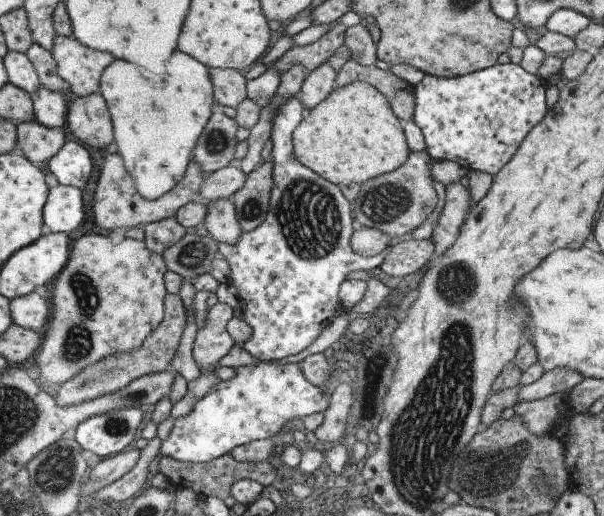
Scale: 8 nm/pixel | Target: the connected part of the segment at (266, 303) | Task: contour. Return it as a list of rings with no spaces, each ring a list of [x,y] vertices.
[[[297,95],[287,98],[276,109],[273,118],[271,119],[271,128],[269,129],[269,139],[271,141],[271,190],[269,193],[268,211],[264,216],[264,219],[260,222],[258,227],[255,227],[249,232],[240,232],[238,239],[233,244],[227,244],[224,242],[215,242],[218,258],[224,259],[226,263],[229,263],[230,272],[227,276],[228,283],[237,291],[237,299],[239,307],[244,312],[244,321],[250,326],[252,330],[251,337],[245,343],[241,343],[242,347],[252,355],[252,357],[261,361],[278,361],[278,359],[284,359],[284,357],[294,357],[296,353],[300,353],[302,349],[306,349],[316,337],[318,337],[320,331],[328,325],[336,316],[340,313],[344,313],[344,309],[341,307],[337,289],[338,286],[345,280],[346,273],[350,271],[366,271],[375,267],[378,270],[380,262],[384,259],[384,256],[390,252],[391,246],[387,245],[379,254],[375,256],[365,258],[355,254],[350,247],[349,239],[352,231],[352,217],[350,217],[349,201],[342,197],[342,193],[336,184],[330,183],[323,177],[316,175],[313,171],[310,171],[307,167],[304,167],[296,158],[292,155],[292,131],[298,125],[298,122],[303,118],[304,107],[303,103],[298,99]]]

